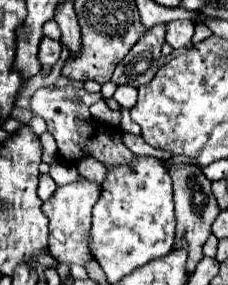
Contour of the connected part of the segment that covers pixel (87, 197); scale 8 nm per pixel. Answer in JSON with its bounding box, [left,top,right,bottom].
[42,179,100,267]

